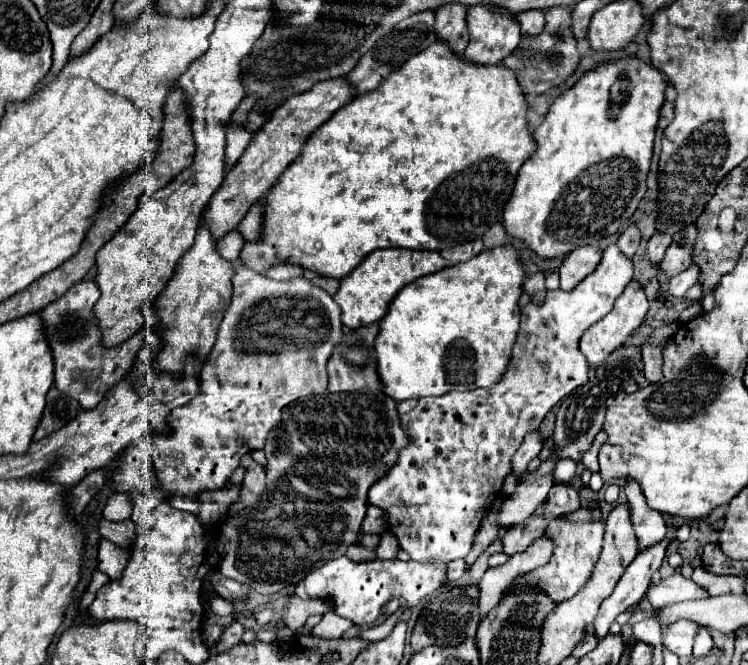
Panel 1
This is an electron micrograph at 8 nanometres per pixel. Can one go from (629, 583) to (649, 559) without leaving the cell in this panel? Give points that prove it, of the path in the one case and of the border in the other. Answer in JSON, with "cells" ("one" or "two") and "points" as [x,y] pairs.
{"cells":"one","points":[[636,570]]}

